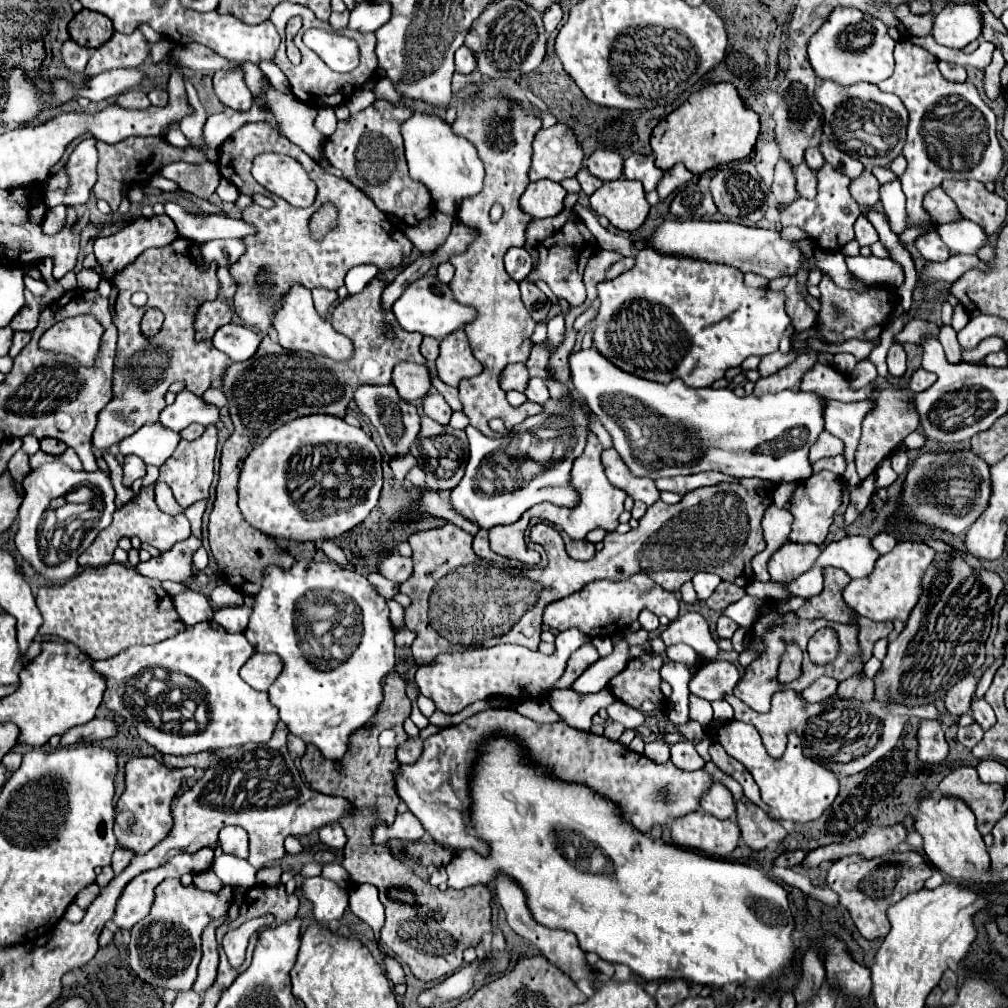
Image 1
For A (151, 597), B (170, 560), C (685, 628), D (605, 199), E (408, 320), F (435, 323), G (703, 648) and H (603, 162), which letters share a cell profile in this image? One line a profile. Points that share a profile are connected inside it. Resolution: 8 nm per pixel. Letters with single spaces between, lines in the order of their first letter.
A
B
C G
D
E F
H

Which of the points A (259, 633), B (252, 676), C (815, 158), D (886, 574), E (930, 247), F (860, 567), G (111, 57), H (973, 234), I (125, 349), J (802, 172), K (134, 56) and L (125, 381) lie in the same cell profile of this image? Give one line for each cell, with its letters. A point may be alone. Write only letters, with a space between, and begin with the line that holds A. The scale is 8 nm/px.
A
B
C
D
E
F
G K
H
I L
J

